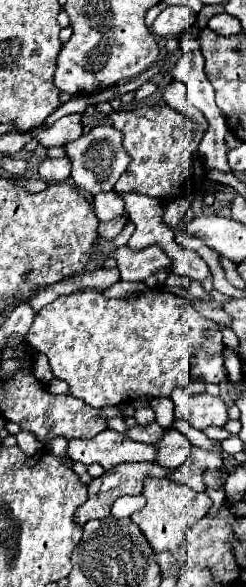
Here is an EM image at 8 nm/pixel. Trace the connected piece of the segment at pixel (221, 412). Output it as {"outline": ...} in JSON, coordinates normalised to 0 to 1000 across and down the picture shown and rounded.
{"outline":[[[720,659],[691,678],[711,687],[711,710],[760,714],[793,731],[833,731],[850,724],[898,727],[923,721],[923,690],[898,676],[866,676],[850,670],[776,673],[744,659]]]}

